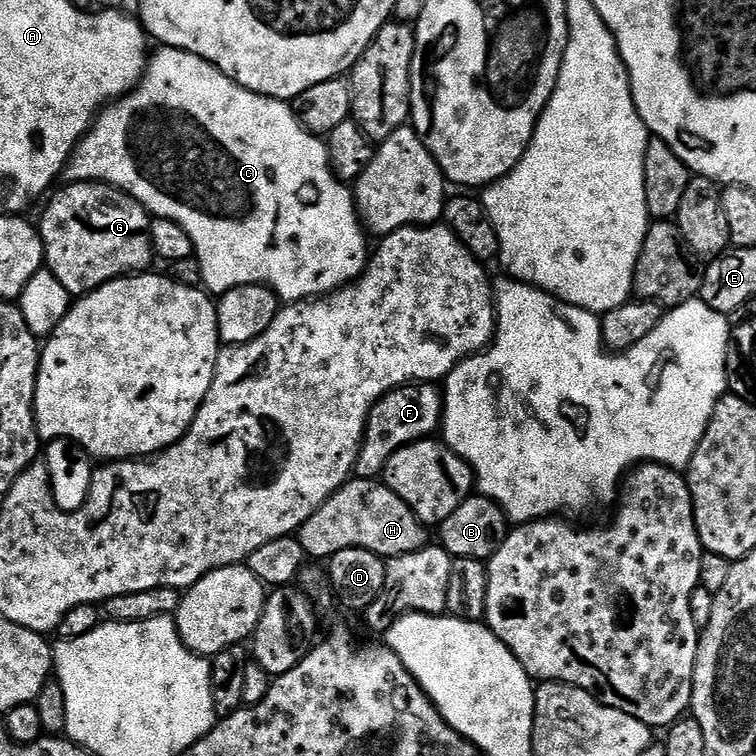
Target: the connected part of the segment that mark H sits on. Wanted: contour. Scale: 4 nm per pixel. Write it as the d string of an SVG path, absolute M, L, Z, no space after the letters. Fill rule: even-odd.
M350 478L326 503L318 506L310 518L306 518L298 533L298 548L305 557L313 556L316 562L327 561L338 554L338 550L347 548L370 550L391 558L414 554L429 547L428 532L429 529L417 518L414 510L410 510L410 506L402 502L402 498L398 498L387 483Z

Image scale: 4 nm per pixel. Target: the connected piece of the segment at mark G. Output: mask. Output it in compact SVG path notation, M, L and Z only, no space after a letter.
M72 182L64 188L52 201L48 204L48 209L44 212L44 217L38 220L40 237L44 243L44 262L47 271L54 274L54 278L58 278L58 282L62 282L62 286L66 286L66 290L73 298L81 296L89 296L94 290L98 290L104 284L108 284L111 280L120 280L124 276L133 274L144 274L149 271L148 268L154 261L154 253L152 250L152 222L153 217L150 215L147 208L144 208L133 198L127 196L125 192L121 192L119 188L114 188L110 184L97 184L95 182Z

